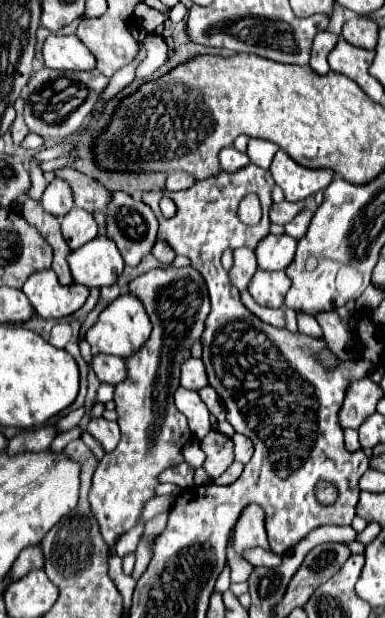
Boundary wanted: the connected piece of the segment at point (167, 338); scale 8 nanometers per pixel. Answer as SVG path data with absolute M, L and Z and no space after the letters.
M194 267L152 269L152 271L132 279L128 283L128 291L142 301L142 305L152 321L154 331L152 331L148 343L144 345L144 349L140 349L136 355L124 359L128 365L128 379L124 383L116 385L118 401L114 399L122 439L120 439L118 447L112 453L106 453L104 459L98 463L98 467L92 475L92 487L90 487L90 495L88 495L92 513L96 515L96 521L100 525L100 535L106 541L110 553L114 553L114 545L116 545L118 537L122 533L130 531L134 525L138 525L144 503L154 497L154 489L158 485L158 475L164 469L174 467L184 461L180 451L182 451L184 443L192 437L192 433L188 429L186 417L174 405L174 391L180 387L180 365L184 363L184 359L190 357L190 347L194 345L194 341L198 341L202 337L204 321L210 313L210 299L208 299L206 283Z

